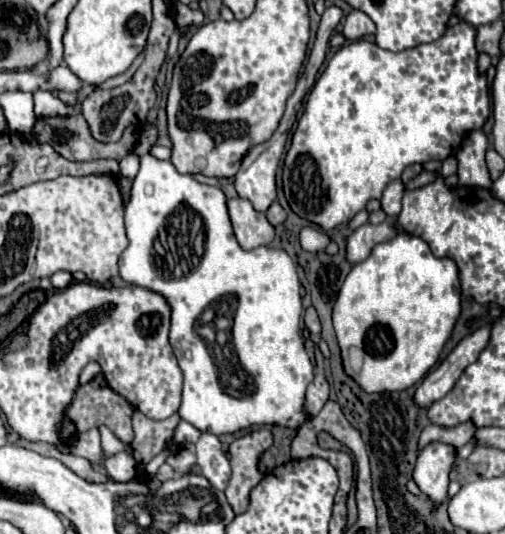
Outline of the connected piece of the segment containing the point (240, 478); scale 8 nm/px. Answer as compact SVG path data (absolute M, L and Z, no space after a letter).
M261 428L237 438L229 446L229 462L233 472L225 496L235 514L245 512L249 504L249 490L263 478L263 474L257 470L257 460L271 444L273 444L273 432Z

